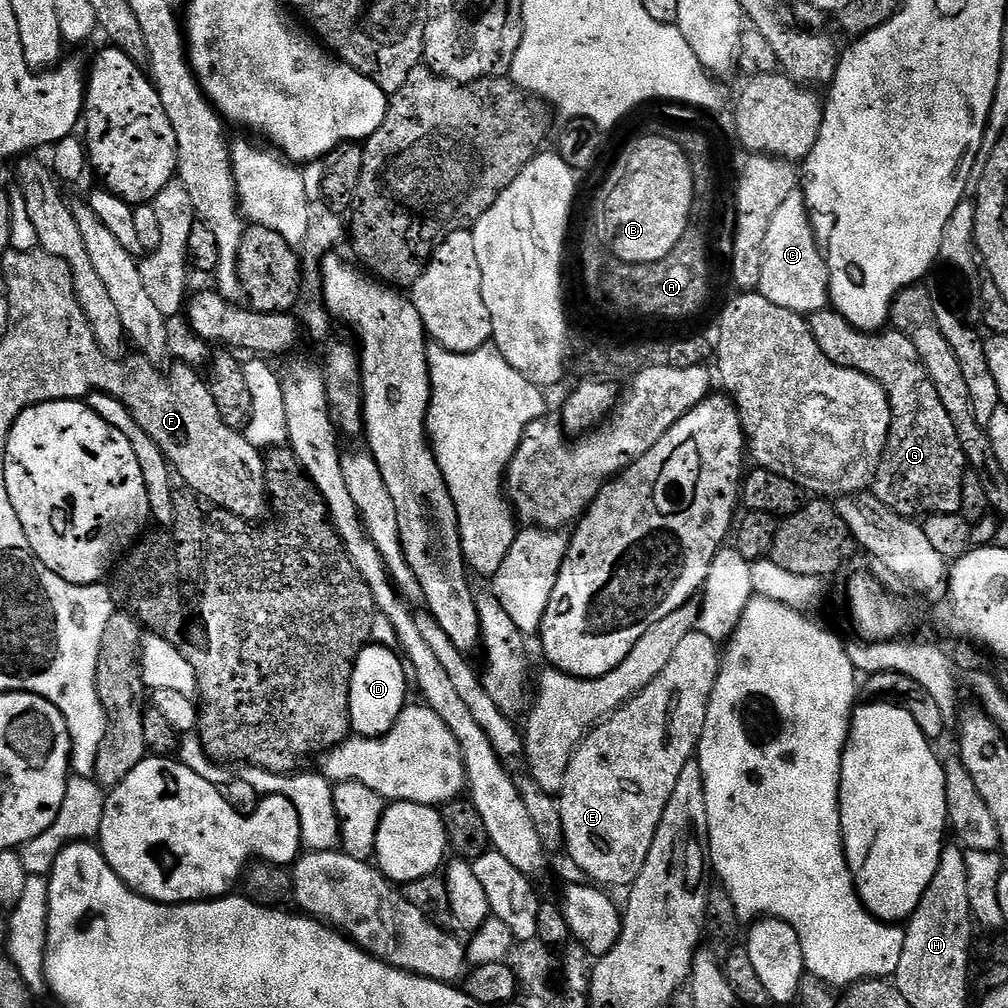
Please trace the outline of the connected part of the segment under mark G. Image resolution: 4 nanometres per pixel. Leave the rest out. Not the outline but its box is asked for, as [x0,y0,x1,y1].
[807,310,966,518]

